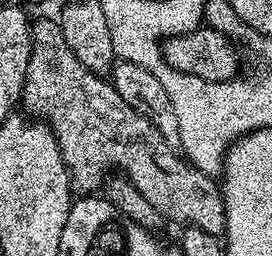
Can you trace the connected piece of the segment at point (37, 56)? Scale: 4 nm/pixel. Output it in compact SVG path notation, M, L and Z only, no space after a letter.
M56 18L36 19L31 23L29 33L31 55L27 61L27 75L23 90L23 104L38 120L44 121L61 150L65 166L69 169L69 177L74 188L81 193L93 193L105 179L108 171L118 167L124 178L133 184L142 197L156 209L162 220L179 219L188 224L202 228L207 233L221 237L225 234L225 199L222 190L212 178L204 175L200 169L183 158L151 125L147 117L135 113L123 97L113 88L108 78L91 73L75 53L71 53L71 45L67 45L67 37L63 37L63 29Z

